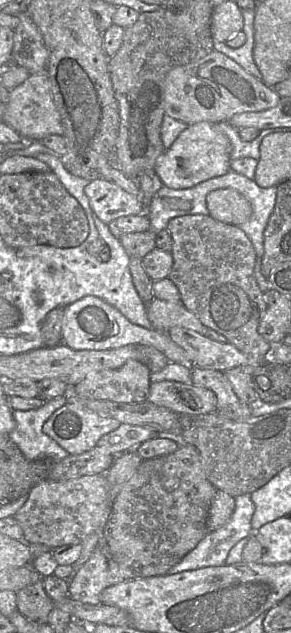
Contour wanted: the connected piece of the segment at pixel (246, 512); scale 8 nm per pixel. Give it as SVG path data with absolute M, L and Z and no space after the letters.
M250 494L239 495L234 499L235 510L229 521L219 529L209 532L179 563L171 567L167 574L226 565L231 548L253 533L251 521L255 505Z

